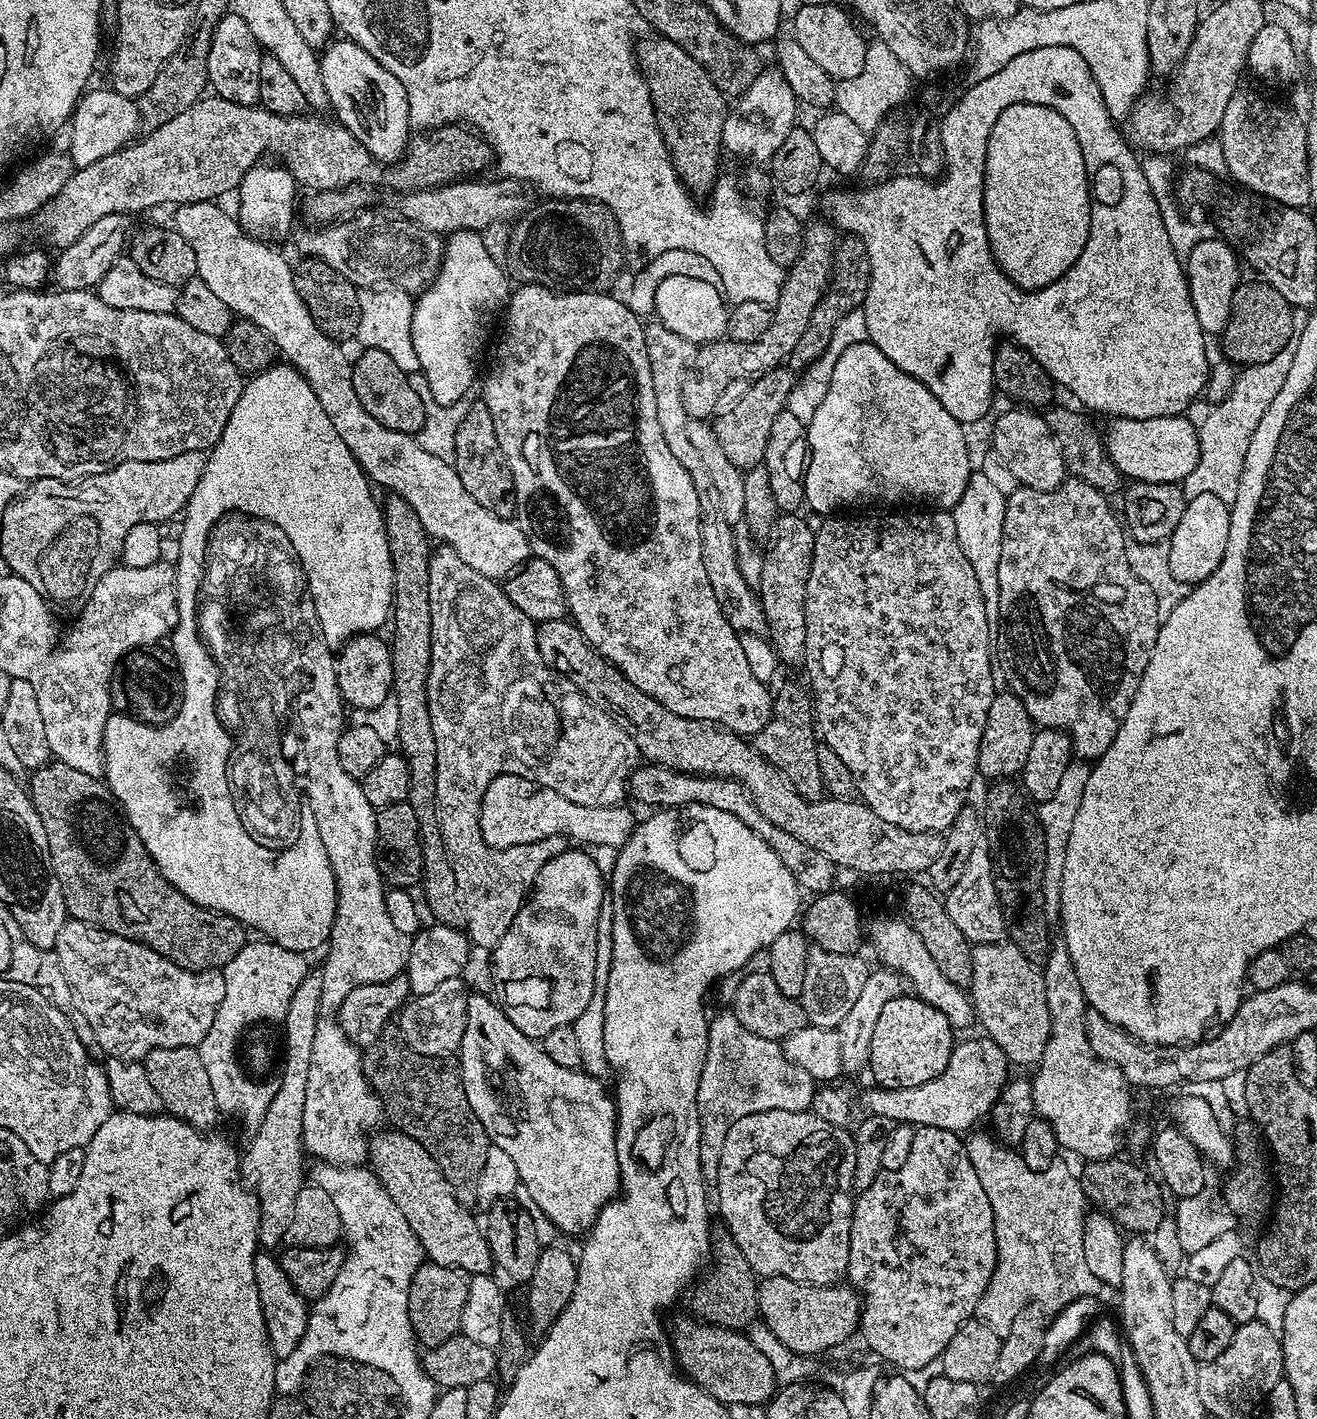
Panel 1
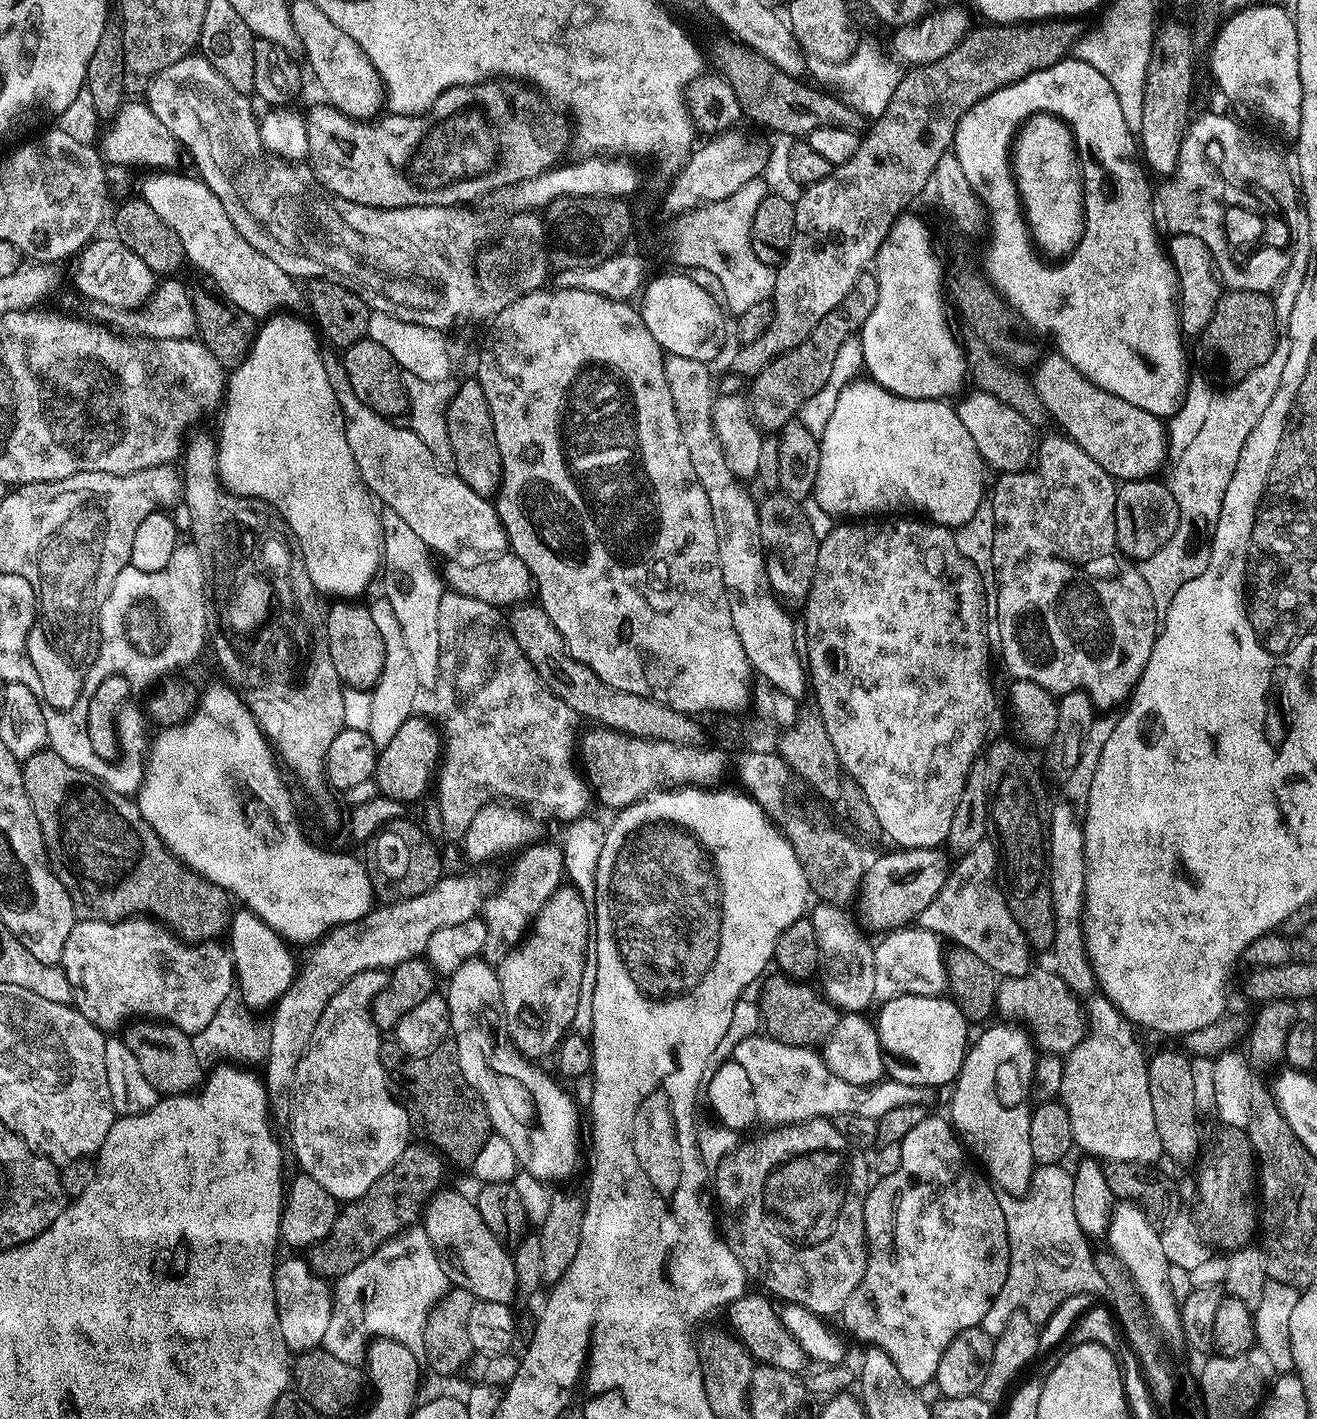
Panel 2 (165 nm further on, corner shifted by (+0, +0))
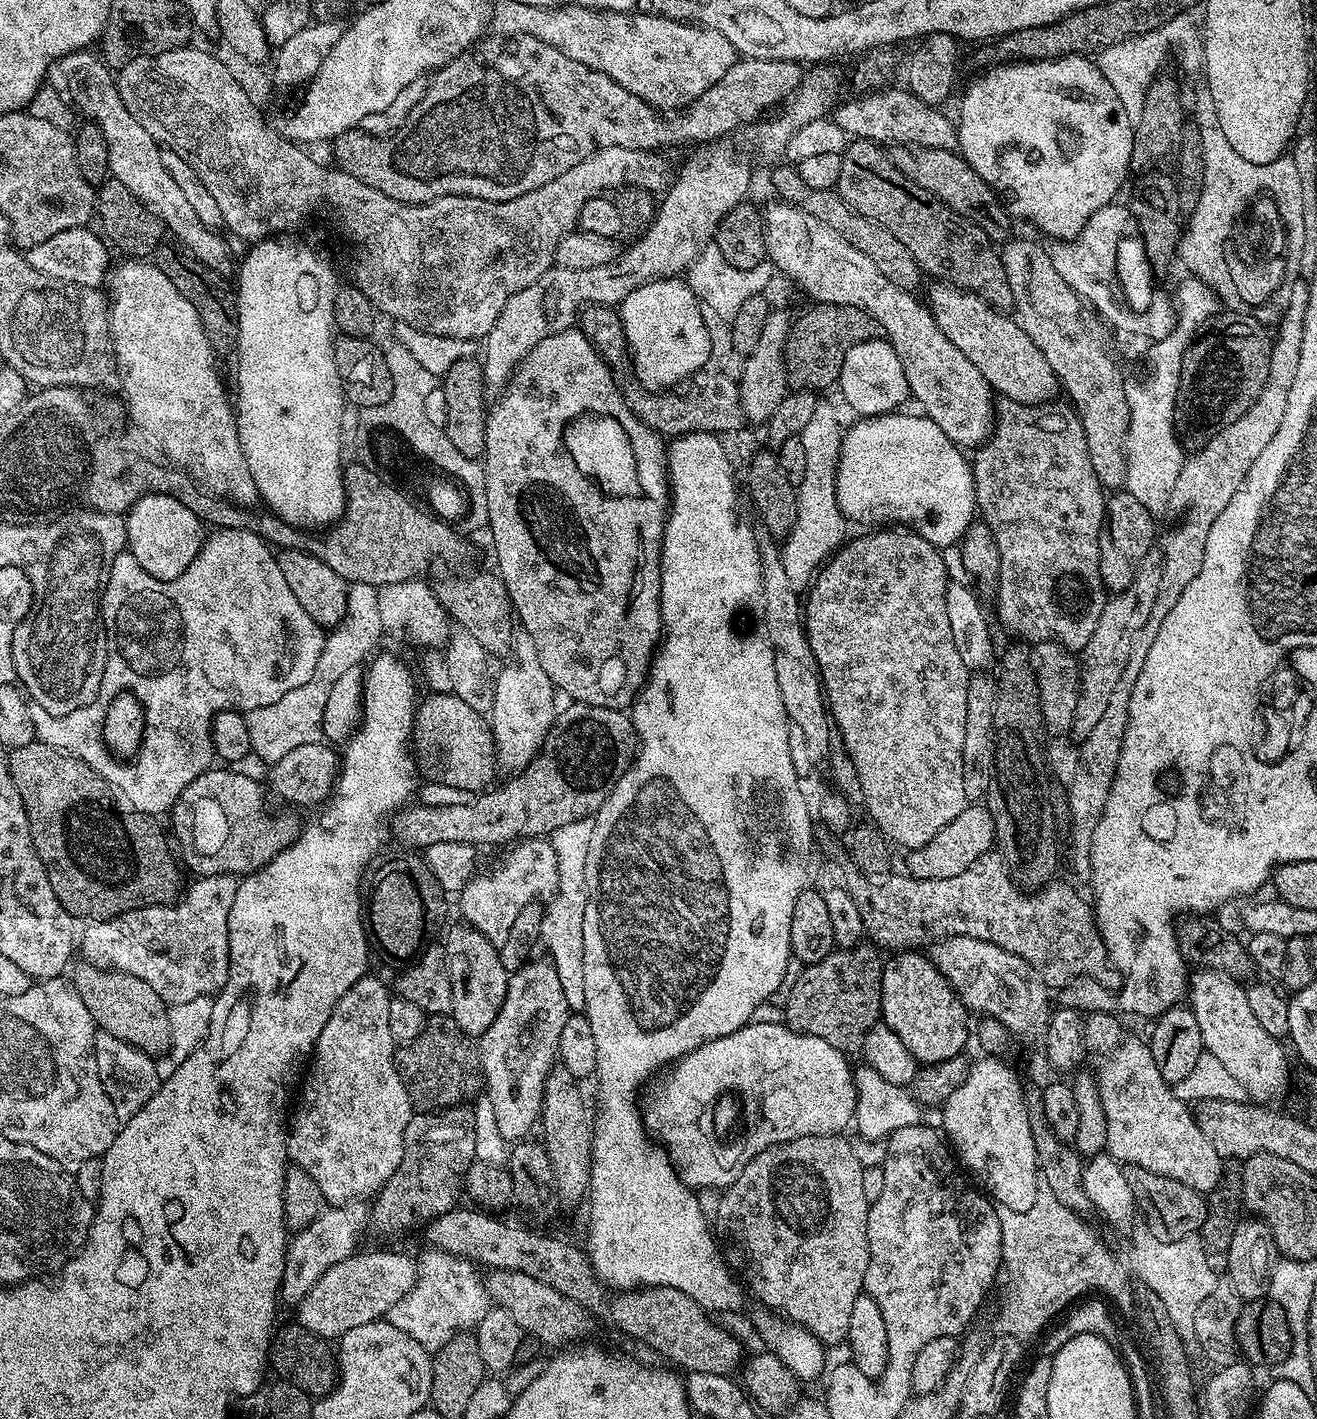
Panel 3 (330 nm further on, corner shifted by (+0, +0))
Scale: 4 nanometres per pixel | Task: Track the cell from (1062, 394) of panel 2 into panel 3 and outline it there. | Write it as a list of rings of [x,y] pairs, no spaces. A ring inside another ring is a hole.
[[[936,282],[933,285],[928,292],[926,307],[934,322],[938,322],[938,330],[942,330],[942,334],[946,334],[946,338],[950,338],[950,342],[954,342],[954,346],[958,346],[958,350],[962,350],[962,354],[966,354],[966,358],[970,358],[970,362],[978,366],[978,374],[986,378],[993,393],[1019,404],[1047,404],[1059,397],[1056,395],[1061,395],[1060,379],[1056,377],[1054,370],[1050,370],[1050,362],[1042,358],[1042,350],[1038,350],[1038,346],[1030,342],[1026,330],[1022,330],[1011,315],[992,308],[982,297],[975,296],[972,292],[964,292],[952,284]]]

